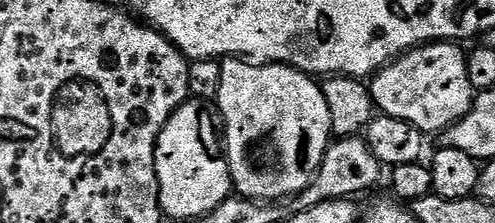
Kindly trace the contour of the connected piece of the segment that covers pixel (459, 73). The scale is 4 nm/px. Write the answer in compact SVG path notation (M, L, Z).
M431 42L422 44L419 48L412 48L401 56L397 56L389 64L385 64L369 81L375 109L383 116L400 118L416 126L423 134L430 134L430 132L441 134L451 128L454 121L459 120L473 106L476 95L472 82L468 82L467 53L461 52L458 48L461 47L454 42Z

